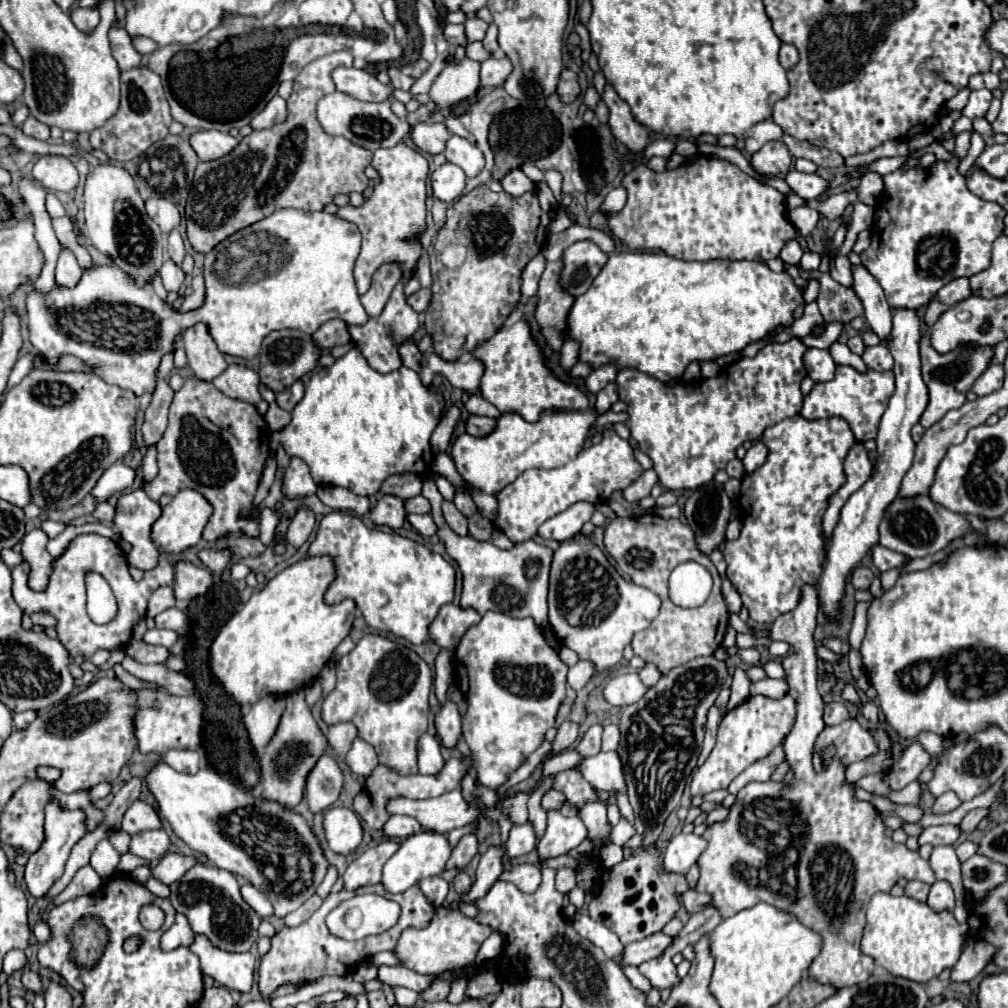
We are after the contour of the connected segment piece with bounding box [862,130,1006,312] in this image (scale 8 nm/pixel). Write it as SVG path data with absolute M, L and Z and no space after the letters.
M972 130L960 132L956 136L956 148L954 148L954 162L936 162L926 170L912 168L908 172L892 172L884 176L884 194L880 202L876 204L878 210L878 220L872 226L872 242L868 250L862 254L862 262L866 268L870 268L870 274L878 280L878 284L886 292L886 300L890 308L906 308L916 312L918 308L926 306L936 292L954 278L966 276L970 278L972 274L988 268L990 264L990 250L992 242L1002 234L1004 228L1004 208L996 202L986 202L974 196L966 188L966 178L958 174L958 160L966 156L970 148L970 138Z

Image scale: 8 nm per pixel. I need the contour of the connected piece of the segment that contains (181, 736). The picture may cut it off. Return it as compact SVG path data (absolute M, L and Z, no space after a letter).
M138 690L138 714L134 720L140 754L166 754L168 750L198 750L202 740L204 702L200 696L172 696L164 690Z

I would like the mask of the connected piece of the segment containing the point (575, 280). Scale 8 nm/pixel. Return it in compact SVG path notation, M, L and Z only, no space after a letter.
M580 240L564 252L564 272L560 284L566 286L572 296L584 294L598 272L604 268L608 254L602 252L592 240Z

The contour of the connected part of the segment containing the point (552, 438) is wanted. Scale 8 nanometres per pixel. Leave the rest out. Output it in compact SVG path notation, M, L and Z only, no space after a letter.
M588 408L588 410L546 410L540 416L538 422L526 422L522 416L518 416L518 412L502 412L502 416L496 418L496 428L490 434L486 434L482 438L470 436L470 434L460 434L454 440L452 452L450 452L458 474L466 482L466 486L460 488L460 490L466 492L466 494L472 494L472 490L480 490L484 494L498 496L498 492L502 488L512 484L528 468L556 468L556 466L564 466L566 462L574 460L574 456L578 456L578 452L584 448L588 432L596 424L598 416L600 414L594 408Z

